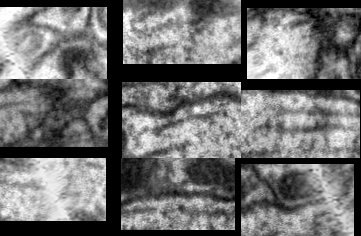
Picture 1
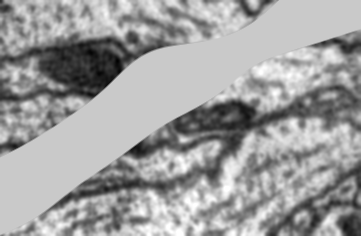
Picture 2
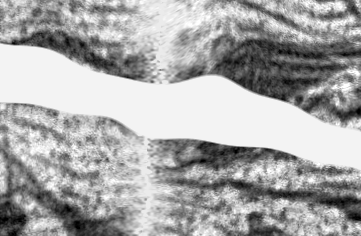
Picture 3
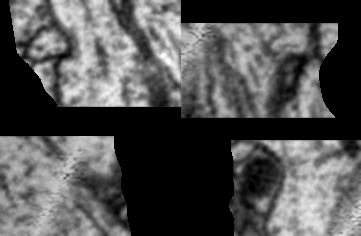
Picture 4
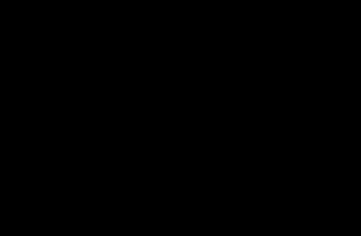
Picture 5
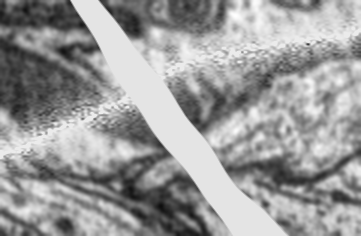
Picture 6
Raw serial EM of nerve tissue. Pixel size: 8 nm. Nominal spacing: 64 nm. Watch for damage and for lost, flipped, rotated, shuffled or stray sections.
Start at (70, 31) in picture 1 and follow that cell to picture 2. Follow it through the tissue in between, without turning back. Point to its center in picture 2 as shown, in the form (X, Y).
(344, 192)

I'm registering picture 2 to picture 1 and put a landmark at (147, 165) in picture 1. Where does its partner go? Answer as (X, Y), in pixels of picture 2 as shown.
(22, 70)

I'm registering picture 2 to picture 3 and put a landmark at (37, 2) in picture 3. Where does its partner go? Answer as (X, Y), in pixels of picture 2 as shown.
(344, 65)

